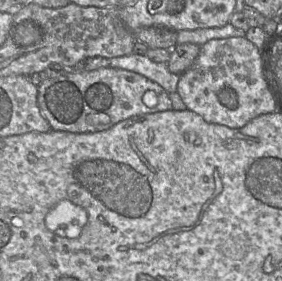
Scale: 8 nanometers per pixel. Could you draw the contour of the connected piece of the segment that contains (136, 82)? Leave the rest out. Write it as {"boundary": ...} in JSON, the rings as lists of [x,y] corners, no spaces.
{"boundary":[[[111,66],[47,78],[38,85],[38,106],[51,129],[73,133],[98,132],[132,116],[173,109],[168,92],[159,84],[139,73]]]}

